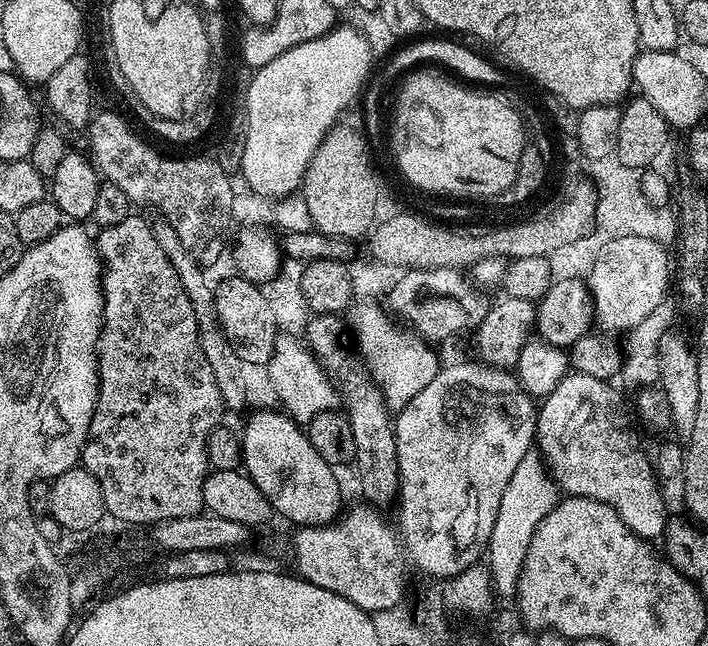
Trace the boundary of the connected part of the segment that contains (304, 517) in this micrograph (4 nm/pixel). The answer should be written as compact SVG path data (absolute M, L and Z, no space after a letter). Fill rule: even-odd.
M283 411L256 412L244 424L244 432L240 436L240 449L244 455L243 471L256 483L258 490L272 503L275 515L285 516L292 526L301 528L320 528L324 524L331 524L342 511L340 505L340 480L336 477L337 469L310 446L307 431L297 424L291 416Z

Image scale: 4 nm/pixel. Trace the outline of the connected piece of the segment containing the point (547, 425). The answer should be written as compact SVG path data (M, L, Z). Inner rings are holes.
M569 371L554 386L549 396L539 401L536 414L536 438L535 447L544 458L549 473L556 481L559 491L569 496L585 496L601 500L615 510L630 526L635 536L649 542L663 537L666 527L666 515L664 516L664 496L656 485L658 473L650 458L642 458L642 454L636 452L636 448L630 448L634 444L626 444L620 438L620 411L626 407L626 401L620 397L619 387L611 388L612 384L607 380L588 377L586 374Z

